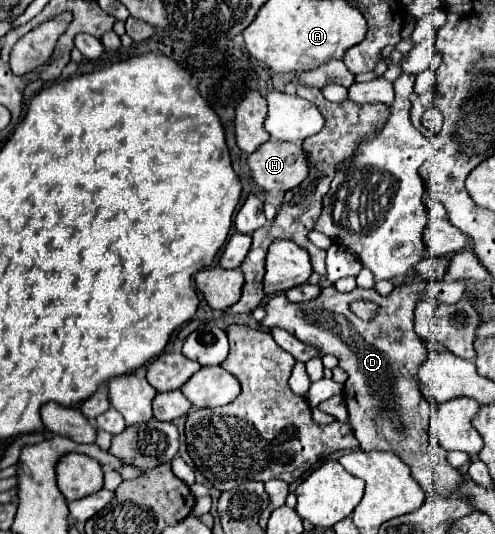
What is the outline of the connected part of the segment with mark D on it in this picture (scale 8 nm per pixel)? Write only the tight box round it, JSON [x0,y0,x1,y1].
[261,283,465,495]

